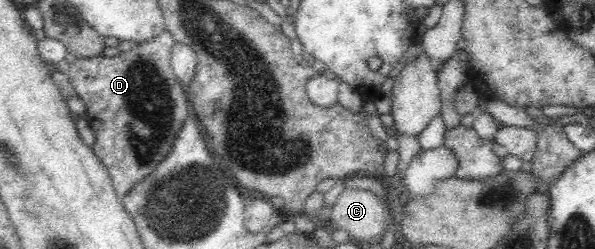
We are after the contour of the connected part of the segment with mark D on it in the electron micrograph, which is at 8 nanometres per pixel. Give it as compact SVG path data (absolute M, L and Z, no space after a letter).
M165 30L149 41L139 42L129 51L121 52L114 57L95 56L76 58L71 61L67 74L76 95L83 99L86 106L85 118L95 134L92 151L107 167L109 176L120 200L130 189L149 175L160 161L167 158L172 146L178 139L181 129L190 114L189 102L186 99L185 87L176 79L170 60L175 38Z

